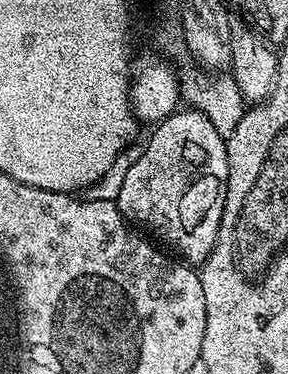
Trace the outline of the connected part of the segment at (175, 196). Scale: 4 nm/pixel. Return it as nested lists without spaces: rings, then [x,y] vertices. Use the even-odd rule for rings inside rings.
[[[194,109],[176,110],[175,114],[154,124],[151,140],[143,147],[143,152],[132,161],[119,183],[117,202],[123,218],[140,228],[148,227],[155,235],[160,235],[168,248],[176,247],[178,254],[191,265],[202,264],[213,249],[217,239],[217,229],[221,225],[221,213],[225,209],[229,161],[227,160],[227,140],[205,117]]]

